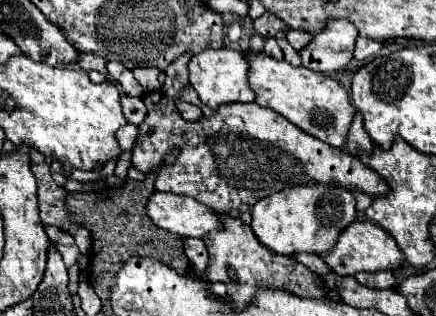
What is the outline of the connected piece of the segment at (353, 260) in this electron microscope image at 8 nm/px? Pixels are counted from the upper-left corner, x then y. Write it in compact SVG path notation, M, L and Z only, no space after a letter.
M358 220L348 224L348 228L340 232L340 240L336 242L336 248L332 248L332 252L324 252L318 256L322 256L328 268L338 276L354 276L358 272L376 272L376 270L394 270L404 260L402 250L396 246L396 240L386 230L382 230L374 222L358 222Z

